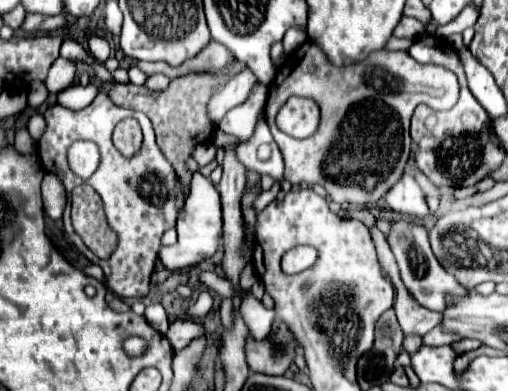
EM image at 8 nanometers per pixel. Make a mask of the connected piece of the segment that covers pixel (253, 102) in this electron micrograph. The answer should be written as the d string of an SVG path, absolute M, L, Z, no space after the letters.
M256 84L256 88L252 90L250 98L248 98L242 106L232 108L232 110L222 118L222 122L218 124L218 128L224 130L226 134L238 136L240 142L246 142L246 140L252 136L252 132L254 132L256 116L258 116L258 112L264 108L266 98L268 98L268 88L266 88L264 84Z

